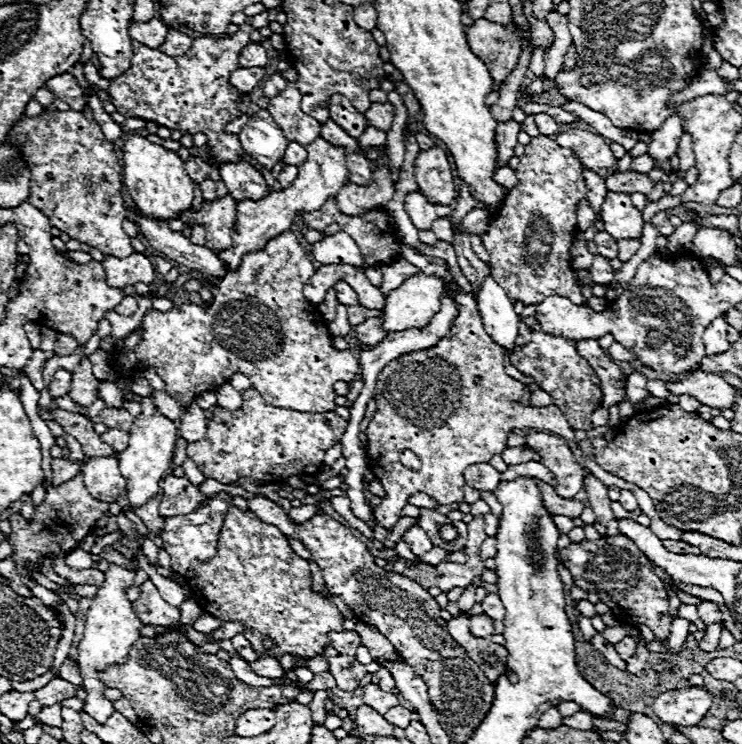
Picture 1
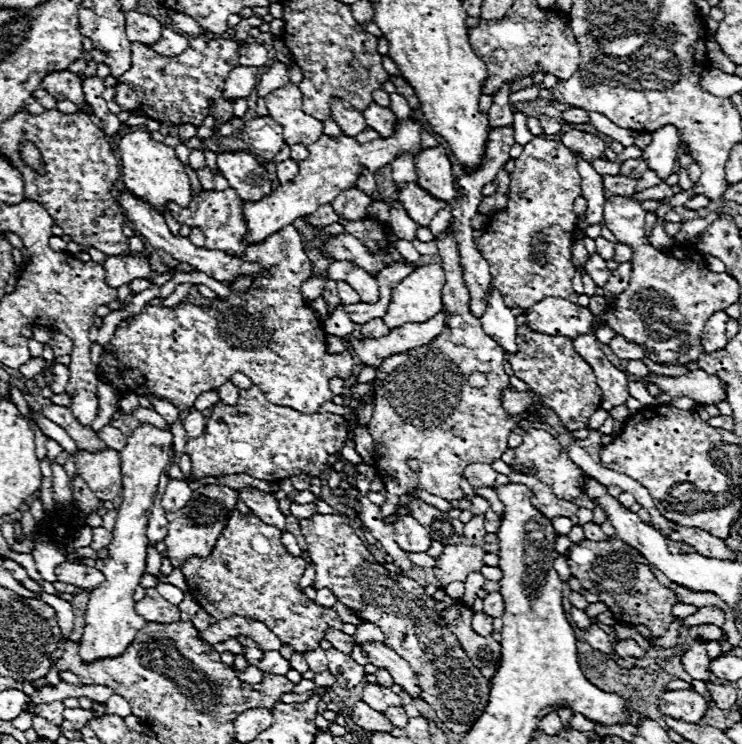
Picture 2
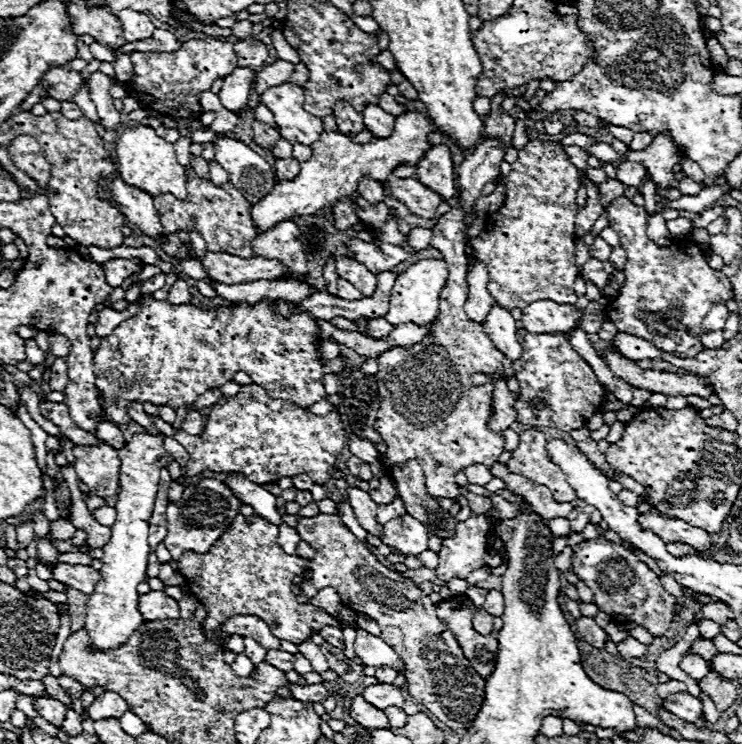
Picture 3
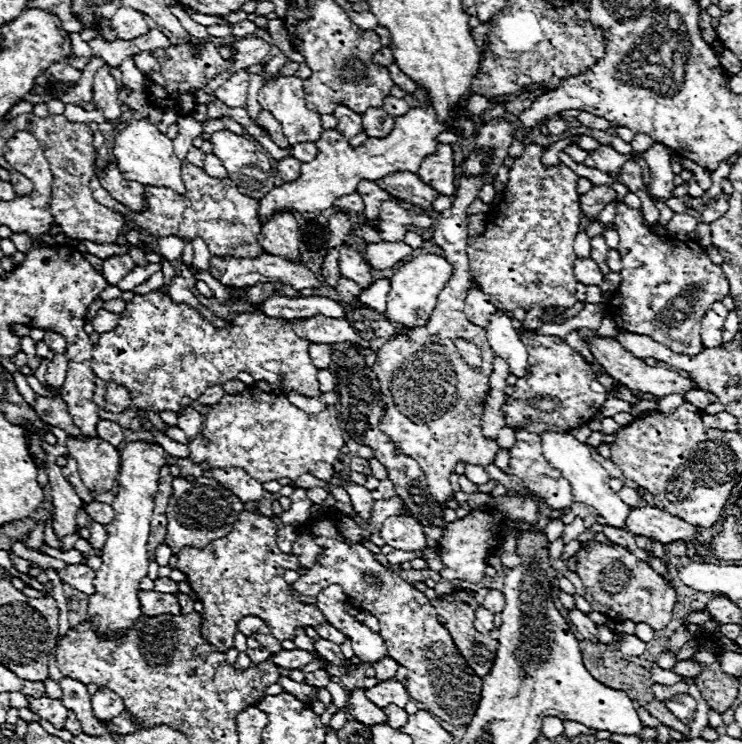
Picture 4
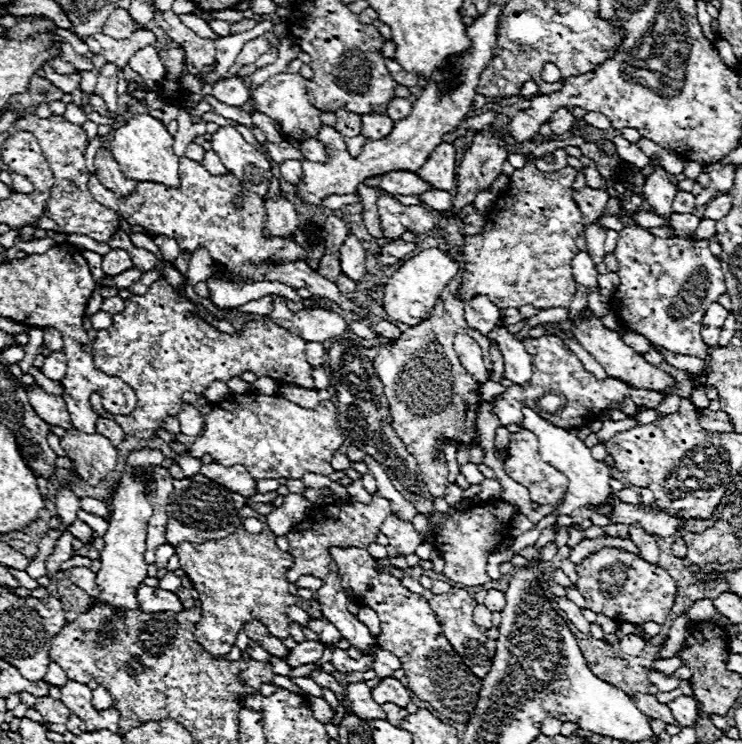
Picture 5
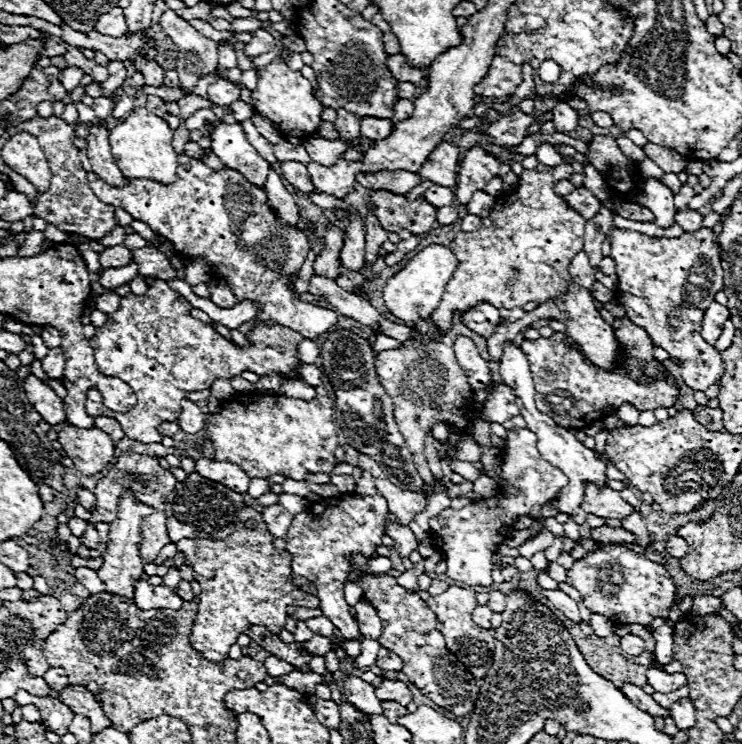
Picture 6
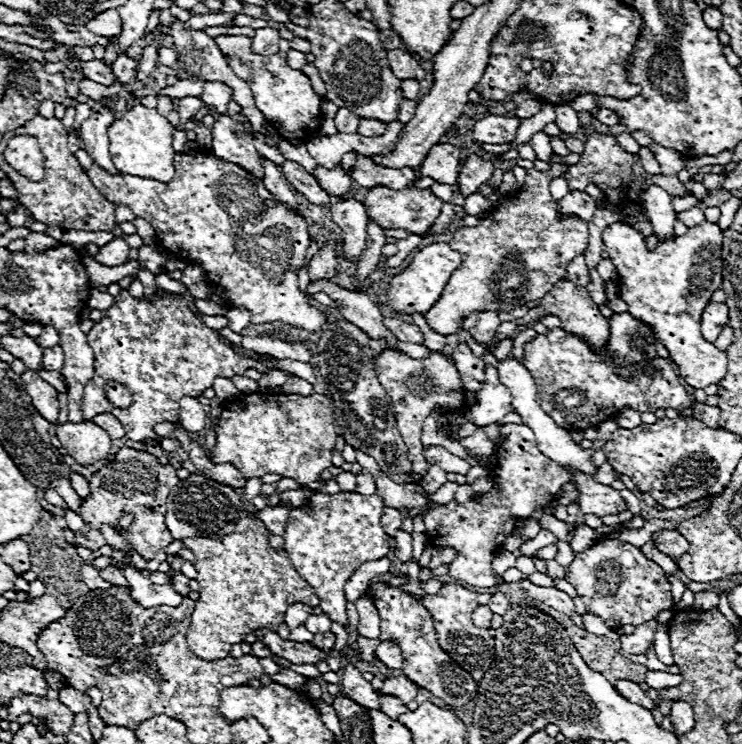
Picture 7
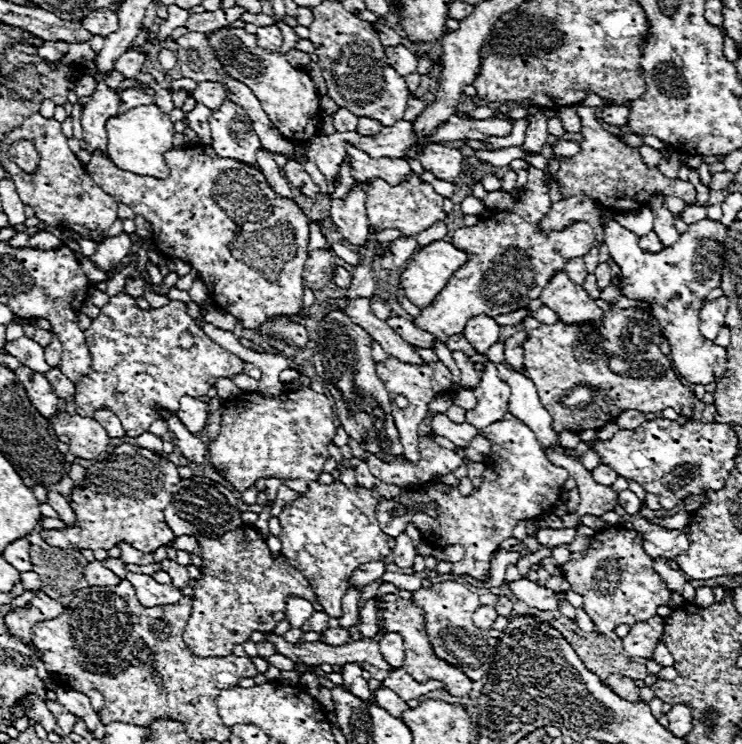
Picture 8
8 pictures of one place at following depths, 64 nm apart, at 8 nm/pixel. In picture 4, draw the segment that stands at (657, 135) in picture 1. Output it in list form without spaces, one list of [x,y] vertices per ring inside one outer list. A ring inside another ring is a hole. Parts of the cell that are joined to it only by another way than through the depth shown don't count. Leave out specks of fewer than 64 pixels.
[[[600,144],[596,150],[590,150],[588,154],[596,162],[596,168],[600,172],[608,174],[608,176],[610,176],[610,172],[618,172],[624,166],[626,160],[632,160],[632,156],[622,156],[622,154],[618,154],[616,150],[612,150],[606,144]],[[654,144],[648,152],[642,154],[650,168],[650,186],[648,194],[654,202],[666,202],[674,196],[674,174],[670,170],[670,158],[674,156],[670,148]]]

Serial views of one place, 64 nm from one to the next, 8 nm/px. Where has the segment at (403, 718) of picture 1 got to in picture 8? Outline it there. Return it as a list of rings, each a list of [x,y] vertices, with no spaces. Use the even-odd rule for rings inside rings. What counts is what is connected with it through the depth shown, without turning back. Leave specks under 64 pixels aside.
[[[380,686],[376,692],[376,704],[380,704],[380,708],[386,708],[392,716],[402,716],[402,712],[408,708],[408,704],[404,700],[400,700],[400,696],[396,692],[392,692],[390,688]]]

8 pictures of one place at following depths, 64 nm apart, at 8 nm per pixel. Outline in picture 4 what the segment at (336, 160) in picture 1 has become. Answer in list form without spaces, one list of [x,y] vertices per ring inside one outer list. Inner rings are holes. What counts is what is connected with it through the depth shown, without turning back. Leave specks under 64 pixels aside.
[[[426,100],[422,106],[412,108],[408,114],[396,118],[396,128],[392,130],[392,136],[386,136],[384,140],[370,138],[358,148],[350,148],[348,140],[340,132],[324,130],[320,134],[320,140],[316,142],[320,154],[312,162],[302,162],[300,178],[274,188],[260,200],[258,208],[260,220],[266,222],[270,214],[280,210],[300,210],[300,212],[326,210],[332,208],[332,202],[336,198],[356,192],[360,180],[380,180],[390,172],[402,172],[402,170],[418,172],[422,160],[436,150],[438,146],[436,136],[446,130],[450,130],[450,124],[438,120],[438,114],[432,108],[430,100]]]

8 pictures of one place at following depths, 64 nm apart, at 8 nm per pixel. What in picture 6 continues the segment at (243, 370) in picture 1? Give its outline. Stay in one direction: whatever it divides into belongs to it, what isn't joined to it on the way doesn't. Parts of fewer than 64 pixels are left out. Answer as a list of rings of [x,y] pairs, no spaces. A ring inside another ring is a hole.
[[[270,166],[268,170],[268,180],[264,184],[264,190],[268,194],[268,202],[270,206],[276,210],[278,218],[282,222],[288,222],[288,224],[296,224],[298,218],[300,218],[300,212],[298,212],[298,204],[294,202],[294,196],[286,190],[286,186],[282,184],[282,178],[280,174]],[[154,280],[144,296],[120,296],[120,308],[108,314],[106,324],[96,328],[96,334],[90,338],[98,370],[104,376],[124,380],[138,398],[136,408],[126,414],[116,414],[104,406],[102,396],[90,396],[88,392],[86,412],[90,416],[112,416],[120,422],[128,438],[150,444],[162,440],[160,432],[156,430],[158,424],[178,418],[178,402],[184,398],[184,394],[206,390],[216,378],[240,376],[244,370],[260,376],[276,372],[288,378],[300,378],[298,372],[292,370],[294,364],[300,364],[296,346],[302,342],[302,336],[298,332],[278,324],[258,326],[248,334],[248,338],[254,342],[254,346],[240,348],[228,342],[212,326],[190,316],[188,300],[172,292],[164,280]]]

